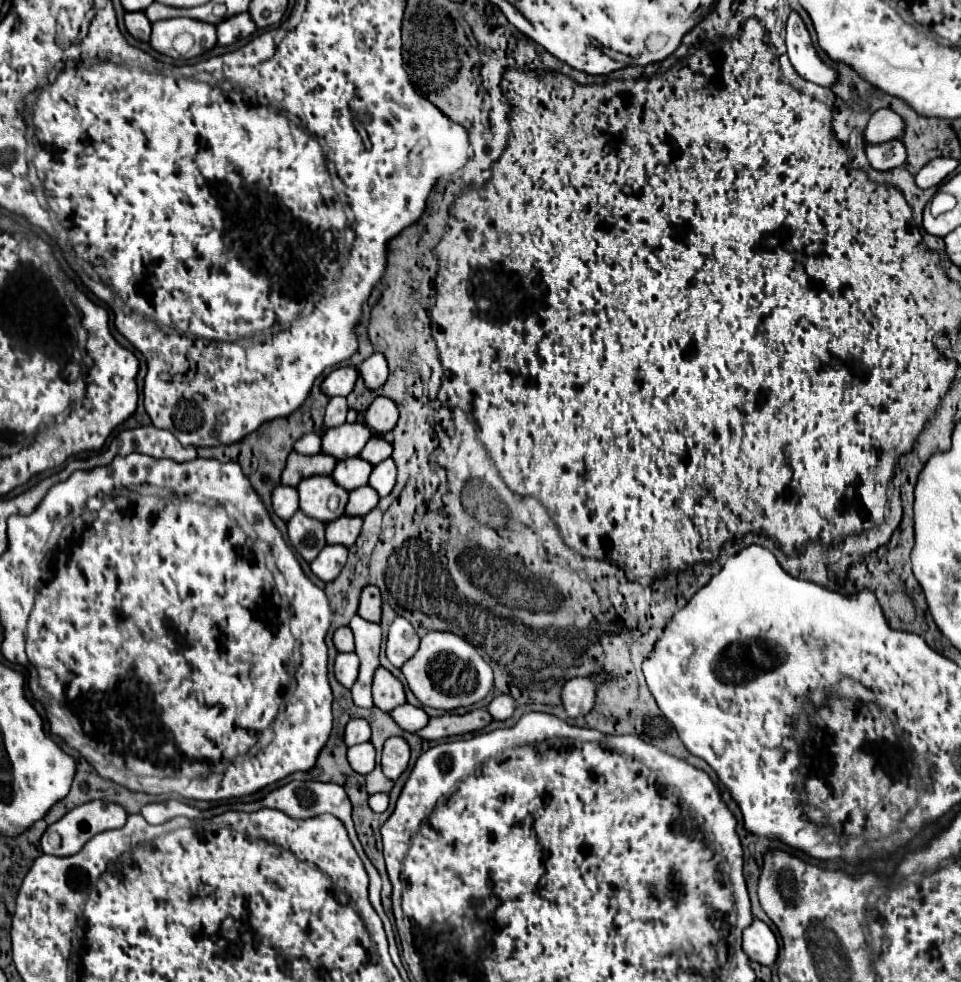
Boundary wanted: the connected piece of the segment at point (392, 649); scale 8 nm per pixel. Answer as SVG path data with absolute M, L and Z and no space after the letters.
M395 617L389 627L389 633L387 633L387 649L385 649L387 659L395 667L401 667L407 659L411 659L411 655L417 651L417 647L419 647L419 637L417 637L413 625L407 619Z

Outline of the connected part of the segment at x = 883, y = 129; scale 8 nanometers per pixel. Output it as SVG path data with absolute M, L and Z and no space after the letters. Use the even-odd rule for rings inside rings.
M893 109L875 111L863 131L865 143L869 143L869 145L903 139L903 135L905 135L905 121Z

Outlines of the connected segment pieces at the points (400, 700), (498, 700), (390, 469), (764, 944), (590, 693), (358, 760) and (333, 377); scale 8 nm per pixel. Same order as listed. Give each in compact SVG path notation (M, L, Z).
M377 667L373 675L373 703L381 711L393 711L405 703L405 691L399 679L395 679L387 669Z
M497 695L489 705L487 705L487 711L489 715L495 719L495 721L505 721L513 715L515 711L515 703L513 699L509 699L509 695Z
M385 459L385 461L381 461L381 463L377 463L377 465L373 467L367 485L373 487L379 497L385 497L385 495L389 495L389 491L393 489L395 477L397 477L397 469L395 469L393 459Z
M753 919L753 923L743 931L743 945L747 957L755 963L773 965L777 959L777 939L761 919Z
M593 675L583 679L569 679L561 689L561 703L569 717L587 715L589 709L593 709L595 689L597 683L603 683L605 675Z
M367 741L367 743L361 743L357 747L349 747L347 761L349 761L349 765L355 773L369 775L375 769L375 749L373 749L373 745Z
M339 367L323 379L321 391L327 397L333 397L333 395L343 395L345 397L353 391L355 381L357 381L357 371L353 367Z

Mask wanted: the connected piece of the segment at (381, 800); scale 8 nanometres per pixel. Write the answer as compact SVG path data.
M375 793L375 795L369 797L369 807L375 813L383 813L387 809L387 803L389 803L389 797L385 793Z

